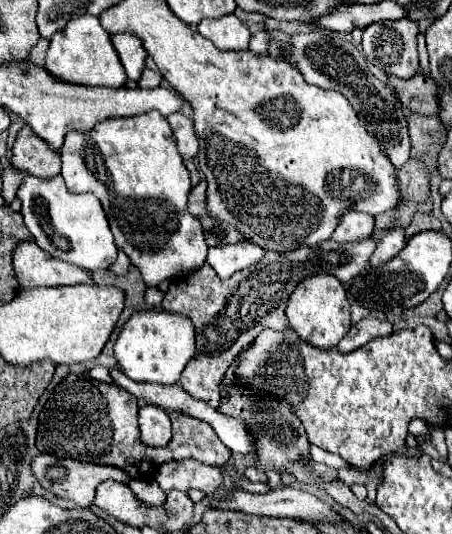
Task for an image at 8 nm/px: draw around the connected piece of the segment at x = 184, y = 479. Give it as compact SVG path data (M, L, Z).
M170 460L158 468L156 482L164 488L164 492L176 490L202 490L204 494L212 494L218 486L222 486L222 472L218 466L206 466L196 460Z

